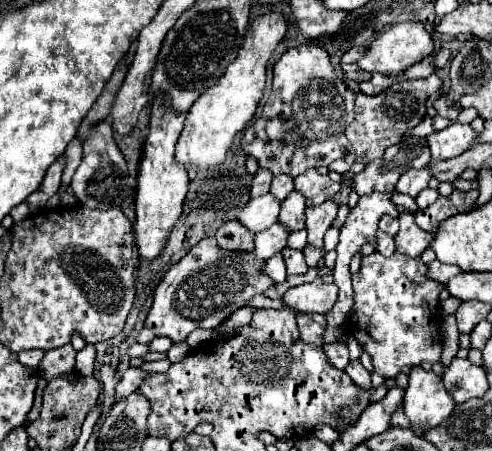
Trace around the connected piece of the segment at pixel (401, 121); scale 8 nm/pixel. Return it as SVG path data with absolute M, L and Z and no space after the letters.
M431 74L423 80L403 80L395 82L391 88L383 90L383 94L367 96L363 92L355 98L355 118L345 130L345 136L349 138L353 150L355 150L355 162L371 164L377 158L383 158L385 148L399 144L403 134L417 126L425 118L425 100L435 94L441 88L441 80L437 74Z

